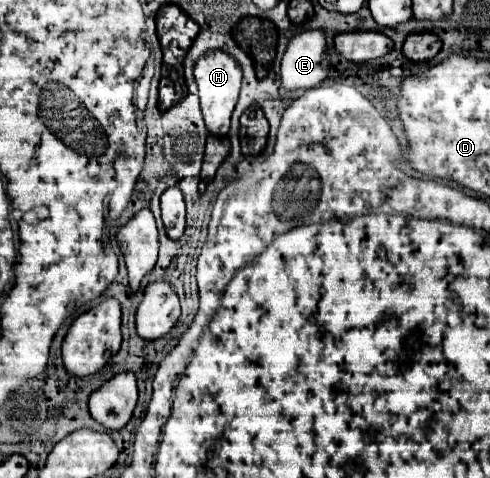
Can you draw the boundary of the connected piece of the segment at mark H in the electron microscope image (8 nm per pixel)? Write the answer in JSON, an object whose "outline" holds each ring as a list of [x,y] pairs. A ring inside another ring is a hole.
{"outline":[[[208,52],[206,56],[202,56],[196,62],[194,76],[196,76],[198,90],[200,90],[200,108],[202,108],[202,114],[204,114],[206,128],[212,136],[224,138],[230,130],[230,116],[232,116],[232,110],[238,102],[242,70],[232,56],[228,56],[224,52]]]}

